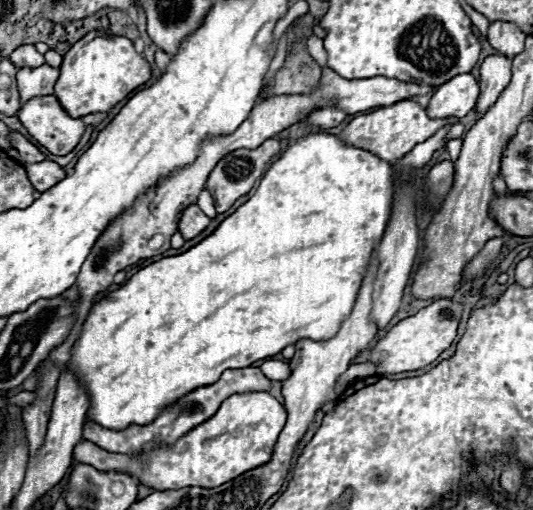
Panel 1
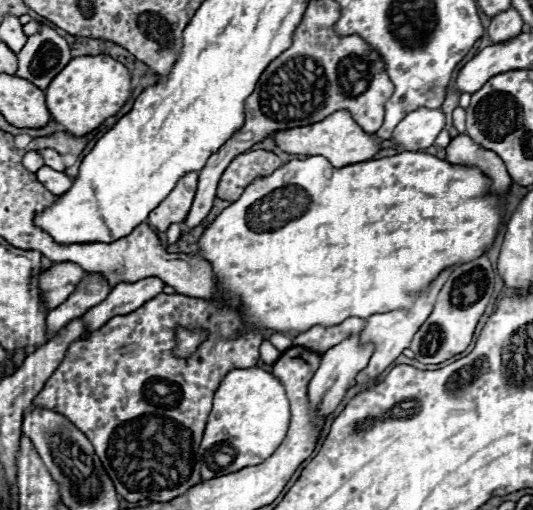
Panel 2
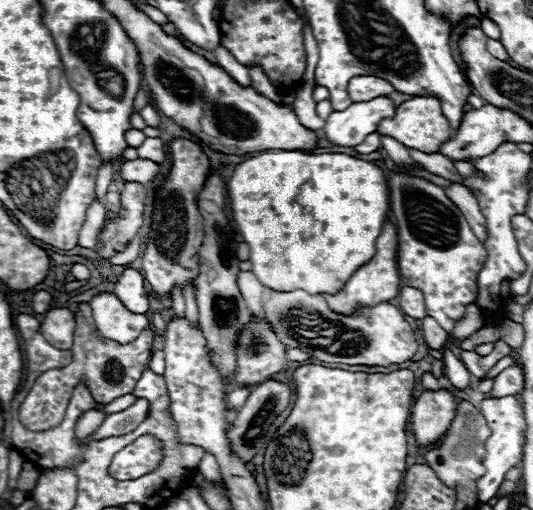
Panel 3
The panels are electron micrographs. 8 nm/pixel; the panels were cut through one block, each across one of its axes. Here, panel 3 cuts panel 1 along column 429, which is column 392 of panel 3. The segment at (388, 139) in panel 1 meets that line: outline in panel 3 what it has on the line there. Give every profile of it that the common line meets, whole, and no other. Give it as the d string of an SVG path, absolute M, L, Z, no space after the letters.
M416 96L412 100L406 100L402 102L394 116L392 118L384 118L376 132L380 136L390 136L394 140L398 140L400 144L412 148L412 150L418 150L418 152L424 152L424 154L432 154L432 152L438 152L440 144L444 144L444 140L448 140L454 130L448 122L448 118L442 114L442 108L440 108L440 100L434 98L434 96Z

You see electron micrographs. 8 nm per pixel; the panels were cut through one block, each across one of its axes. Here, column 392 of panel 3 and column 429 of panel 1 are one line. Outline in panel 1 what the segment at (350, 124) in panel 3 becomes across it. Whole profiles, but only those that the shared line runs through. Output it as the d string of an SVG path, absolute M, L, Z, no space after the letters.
M458 74L434 92L428 112L430 116L466 116L478 98L478 82L472 74Z

